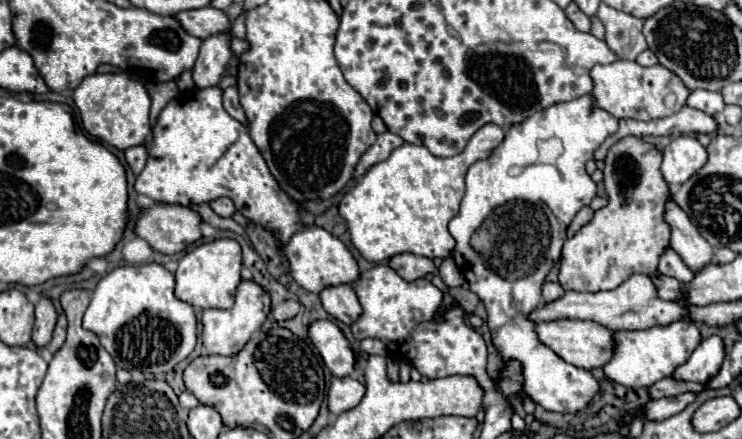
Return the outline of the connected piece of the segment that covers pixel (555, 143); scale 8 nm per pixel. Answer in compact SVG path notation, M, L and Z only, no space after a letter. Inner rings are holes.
M582 96L578 100L570 100L564 104L554 104L542 112L536 112L534 116L526 118L520 124L510 126L504 142L496 148L496 152L482 162L476 162L470 166L466 174L466 194L460 204L460 212L450 222L450 234L456 240L454 248L454 260L464 274L464 278L470 284L470 290L484 302L488 310L488 326L492 330L492 342L498 348L502 360L516 358L524 366L524 392L540 404L544 410L550 412L562 412L562 414L576 414L584 410L592 398L600 392L600 384L596 378L584 370L576 368L568 362L564 362L556 352L552 352L548 346L544 346L536 334L536 322L528 320L530 314L540 306L542 296L540 288L544 284L546 274L554 266L552 254L556 254L556 260L560 258L562 242L564 242L564 230L576 216L576 212L582 206L588 206L592 198L596 196L596 184L586 174L584 164L594 158L594 150L618 130L618 120L610 116L608 112L602 112L598 108L592 108L590 96ZM546 144L546 157L558 158L558 166L544 166L537 163L540 149ZM536 150L536 162L530 166L522 164L522 154ZM542 208L548 212L554 212L552 216L544 216Z

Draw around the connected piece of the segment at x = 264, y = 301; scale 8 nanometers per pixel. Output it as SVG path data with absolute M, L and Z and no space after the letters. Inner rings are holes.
M242 280L236 290L236 302L232 308L204 310L204 314L202 314L202 342L204 342L206 350L210 354L222 354L222 356L236 354L246 344L250 334L262 326L268 310L270 310L270 296L254 280Z

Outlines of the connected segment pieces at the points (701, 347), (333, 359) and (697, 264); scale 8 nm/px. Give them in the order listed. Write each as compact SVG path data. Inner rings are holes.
M710 336L698 344L698 348L690 354L690 358L682 366L674 370L672 378L704 384L718 374L724 354L726 354L724 342L718 336Z
M316 320L308 326L308 336L318 348L324 364L334 376L350 376L355 370L356 356L346 336L330 320Z
M670 198L666 202L664 220L670 226L670 246L680 254L690 270L698 270L712 262L712 248L694 228L686 212Z

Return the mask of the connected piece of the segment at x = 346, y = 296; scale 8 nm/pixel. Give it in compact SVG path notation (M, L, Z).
M334 286L320 292L322 306L328 314L342 320L346 326L352 326L362 316L362 306L356 298L352 286Z

